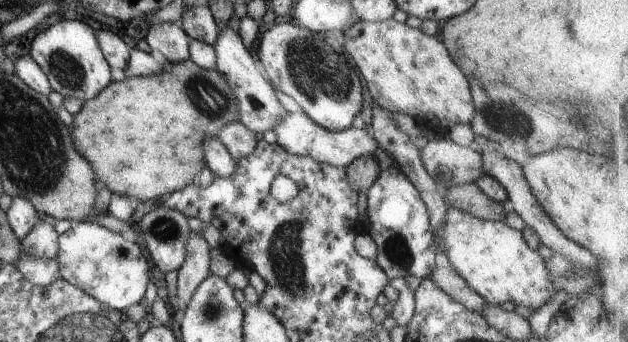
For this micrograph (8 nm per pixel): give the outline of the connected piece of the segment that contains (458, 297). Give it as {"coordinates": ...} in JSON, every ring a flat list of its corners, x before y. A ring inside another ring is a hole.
{"coordinates":[[440,262,430,274,430,279,435,281,451,298,466,306,469,310,482,315,486,308,486,300,471,289,467,281,448,263]]}

